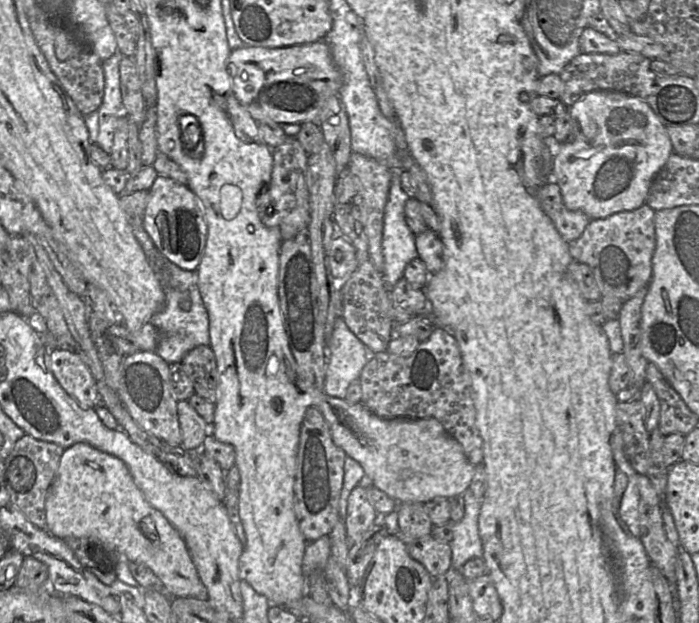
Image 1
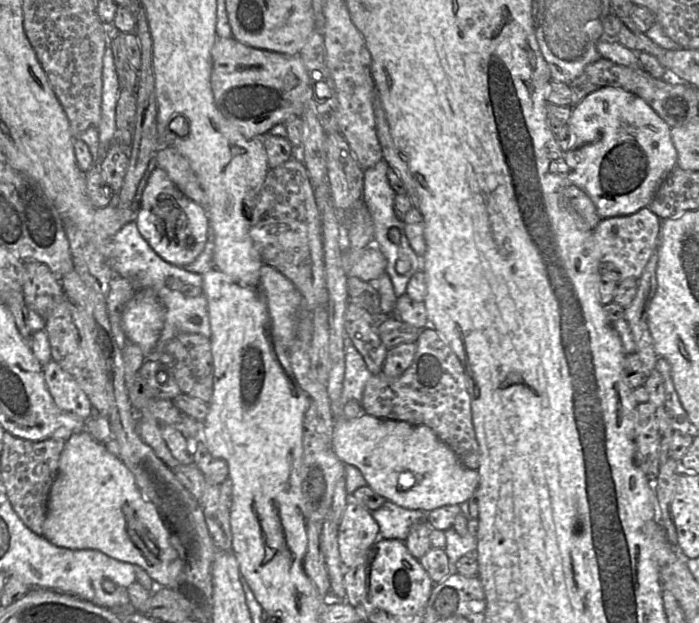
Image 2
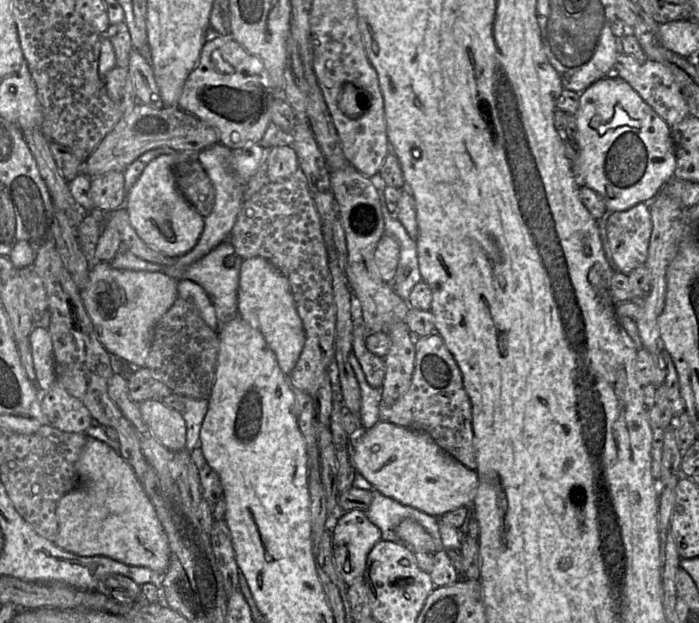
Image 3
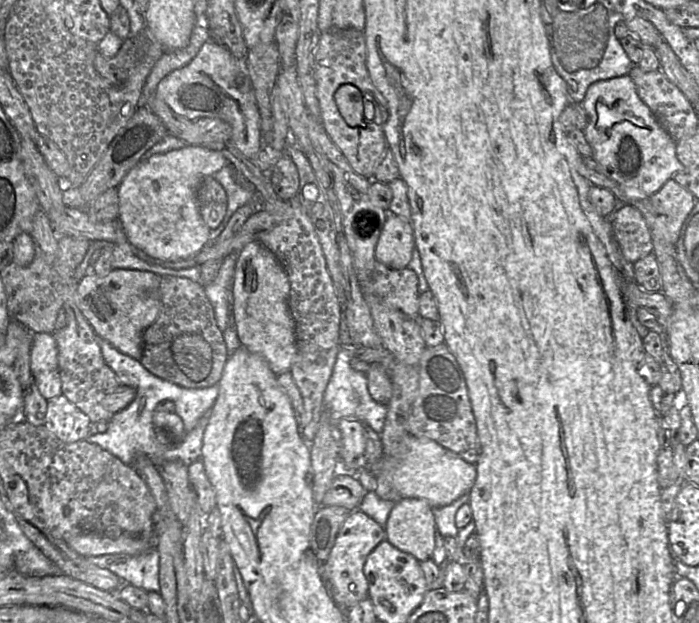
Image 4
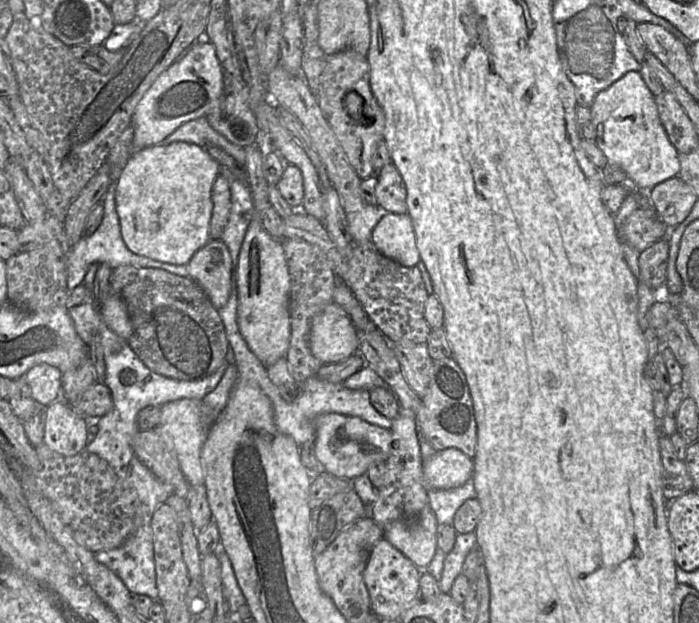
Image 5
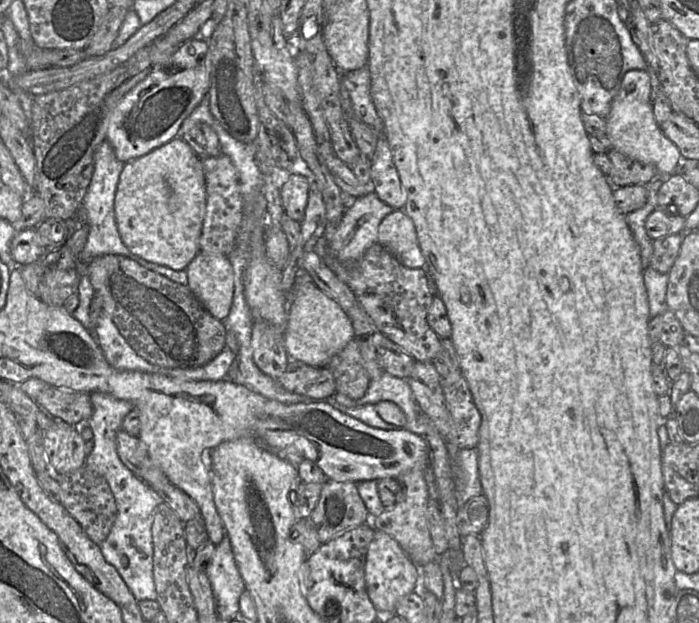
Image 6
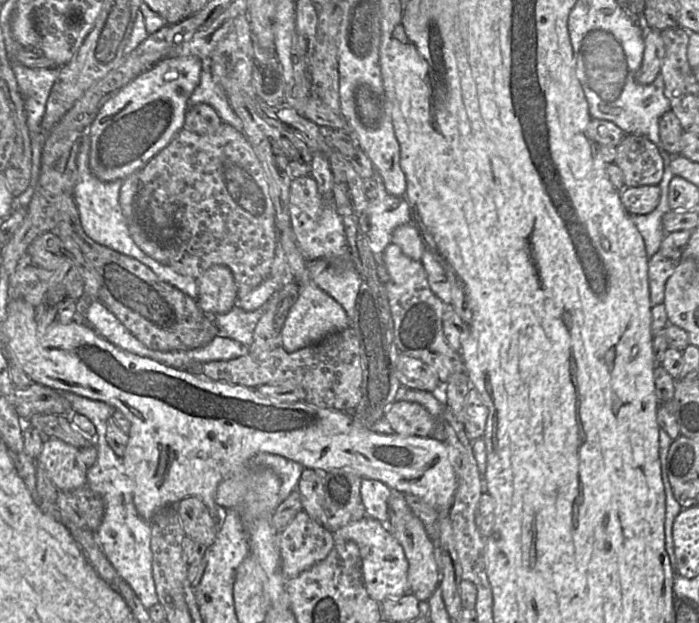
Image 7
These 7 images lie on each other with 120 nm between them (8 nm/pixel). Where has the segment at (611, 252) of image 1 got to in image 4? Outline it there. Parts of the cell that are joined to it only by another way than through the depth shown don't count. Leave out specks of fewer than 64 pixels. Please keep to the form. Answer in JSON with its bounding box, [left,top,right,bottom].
[604,204,653,263]

